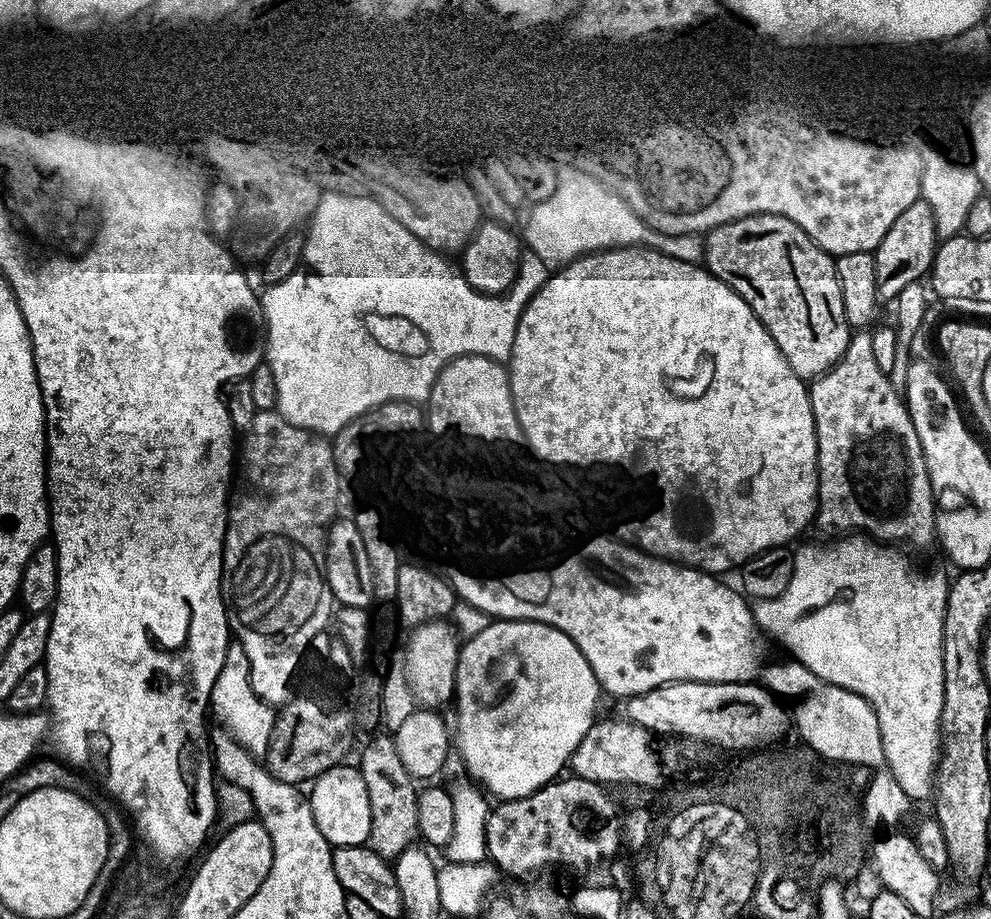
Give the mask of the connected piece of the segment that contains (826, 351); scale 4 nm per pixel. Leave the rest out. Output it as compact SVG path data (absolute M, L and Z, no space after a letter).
M758 214L757 216L747 216L746 218L738 218L734 222L726 222L722 226L711 229L703 237L703 259L702 264L707 271L726 286L730 286L741 298L746 302L746 306L750 306L750 310L754 310L754 314L762 322L764 329L770 334L770 338L774 338L774 342L778 346L778 350L782 350L782 354L786 358L786 362L790 362L790 370L794 370L794 374L798 374L801 380L811 382L823 372L828 372L842 358L842 354L848 349L848 341L850 339L850 325L844 307L842 306L842 286L838 282L838 274L836 273L836 261L829 253L815 244L809 236L804 233L800 227L794 222L790 222L781 216L774 214Z

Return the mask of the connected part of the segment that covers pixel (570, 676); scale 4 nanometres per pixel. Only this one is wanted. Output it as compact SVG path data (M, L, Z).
M496 618L488 623L486 630L482 630L482 634L463 641L458 670L456 671L454 696L456 720L460 723L457 728L454 728L454 732L455 735L456 732L460 735L458 749L464 761L466 772L477 785L483 786L492 796L494 794L500 796L498 798L501 801L507 801L526 798L528 795L534 794L539 788L545 788L563 773L560 772L563 768L565 771L569 767L572 755L578 750L578 744L586 738L590 726L595 724L598 719L596 703L599 702L600 696L602 697L602 689L600 683L596 680L590 662L586 662L582 650L578 650L578 646L562 630L558 630L549 624L539 624L537 620L502 620Z

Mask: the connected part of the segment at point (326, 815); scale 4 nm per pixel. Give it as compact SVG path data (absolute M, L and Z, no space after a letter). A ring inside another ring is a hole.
M348 762L337 764L335 768L326 770L321 776L316 777L310 784L314 822L318 822L318 830L322 830L322 838L326 838L329 844L337 848L367 845L370 834L370 794L366 790L366 782L362 778L359 767L352 765L351 768L350 764Z

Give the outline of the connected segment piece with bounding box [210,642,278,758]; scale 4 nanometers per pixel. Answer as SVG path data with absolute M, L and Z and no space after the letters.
M229 643L228 653L222 662L222 670L218 674L218 682L214 682L211 711L220 715L225 724L227 735L238 741L251 756L264 758L268 755L268 747L272 741L272 731L276 725L277 709L266 703L258 694L254 694L252 674L248 671L246 650L241 644Z

